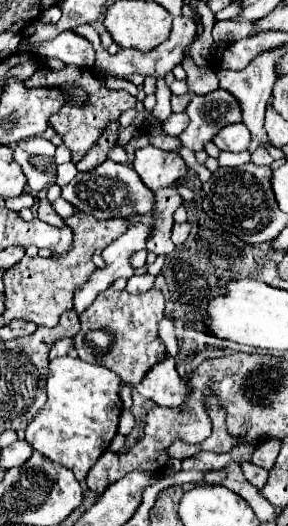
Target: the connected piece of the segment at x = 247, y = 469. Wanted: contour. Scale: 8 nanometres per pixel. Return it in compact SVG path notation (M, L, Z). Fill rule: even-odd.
M250 461L242 463L240 467L242 467L242 473L246 475L246 479L250 483L254 483L256 487L262 487L264 485L264 479L268 479L268 471L262 469L262 467L258 467L258 465L254 465L254 463L250 463Z

